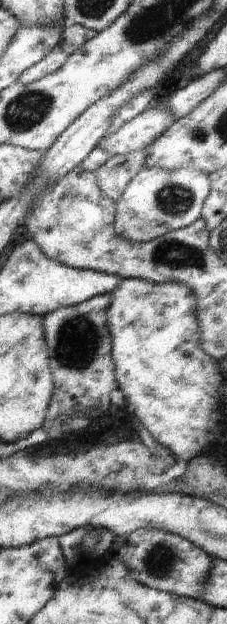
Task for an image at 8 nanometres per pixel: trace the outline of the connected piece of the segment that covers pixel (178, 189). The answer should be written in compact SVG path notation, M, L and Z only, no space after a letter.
M146 167L130 180L124 193L115 203L115 230L127 240L149 242L171 229L184 229L201 217L210 192L209 175L197 169L168 171Z

